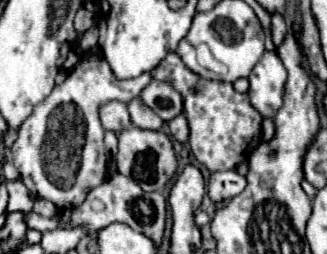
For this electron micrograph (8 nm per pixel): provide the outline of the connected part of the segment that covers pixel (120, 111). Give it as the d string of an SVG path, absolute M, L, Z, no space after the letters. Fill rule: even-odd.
M108 102L100 108L100 120L104 130L112 130L112 132L120 132L124 128L130 128L130 114L128 114L128 106L124 102Z

